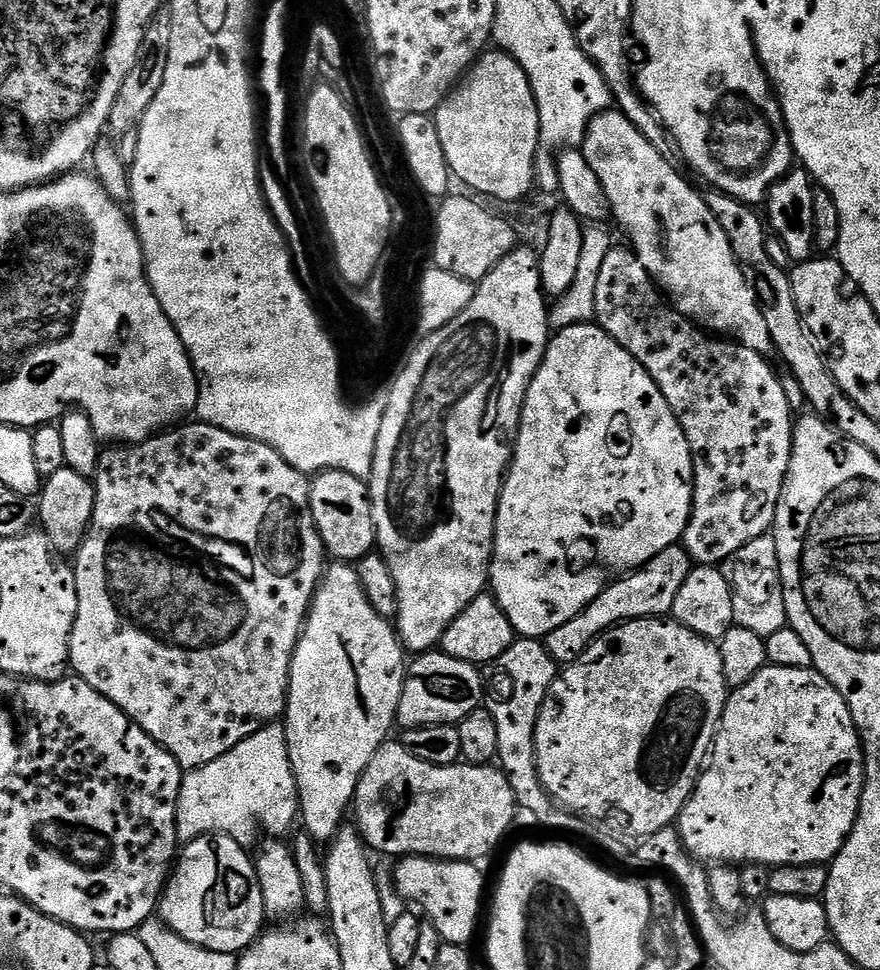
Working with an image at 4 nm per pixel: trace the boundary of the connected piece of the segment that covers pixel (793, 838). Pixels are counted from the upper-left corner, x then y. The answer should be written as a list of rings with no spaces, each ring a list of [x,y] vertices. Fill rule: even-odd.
[[[766,666],[746,686],[735,689],[729,695],[716,738],[712,741],[712,751],[706,767],[692,797],[684,803],[678,817],[680,841],[693,860],[704,866],[763,866],[772,868],[804,868],[807,864],[831,865],[836,855],[852,833],[856,815],[860,813],[860,799],[864,793],[864,749],[860,743],[860,733],[852,720],[850,710],[838,694],[836,687],[815,668],[778,668]]]

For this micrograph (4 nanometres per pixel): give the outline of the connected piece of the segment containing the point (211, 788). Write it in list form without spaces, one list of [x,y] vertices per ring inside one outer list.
[[[269,726],[255,732],[250,738],[238,742],[234,750],[222,754],[214,762],[201,768],[191,769],[185,775],[178,798],[176,831],[181,841],[197,840],[199,836],[223,834],[233,836],[239,844],[252,846],[256,840],[256,831],[261,828],[268,838],[284,838],[298,820],[298,797],[296,779],[288,758],[288,743],[283,727]]]

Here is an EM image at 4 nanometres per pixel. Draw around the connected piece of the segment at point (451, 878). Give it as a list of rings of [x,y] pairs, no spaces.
[[[406,856],[396,868],[399,895],[405,901],[417,904],[427,923],[436,927],[441,941],[446,944],[469,943],[480,920],[480,903],[484,900],[484,876],[477,865],[459,860],[434,860],[427,856]]]

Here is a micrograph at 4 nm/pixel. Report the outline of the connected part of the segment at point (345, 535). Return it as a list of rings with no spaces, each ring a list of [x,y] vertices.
[[[329,470],[319,473],[311,481],[308,493],[312,521],[324,544],[325,553],[333,561],[359,562],[377,547],[372,500],[365,481],[345,472]]]

